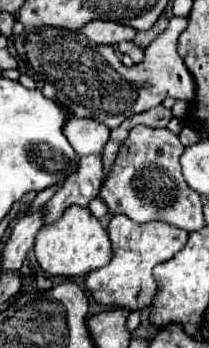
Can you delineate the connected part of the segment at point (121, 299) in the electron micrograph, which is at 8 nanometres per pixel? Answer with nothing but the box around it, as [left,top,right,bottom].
[85,215,189,309]

